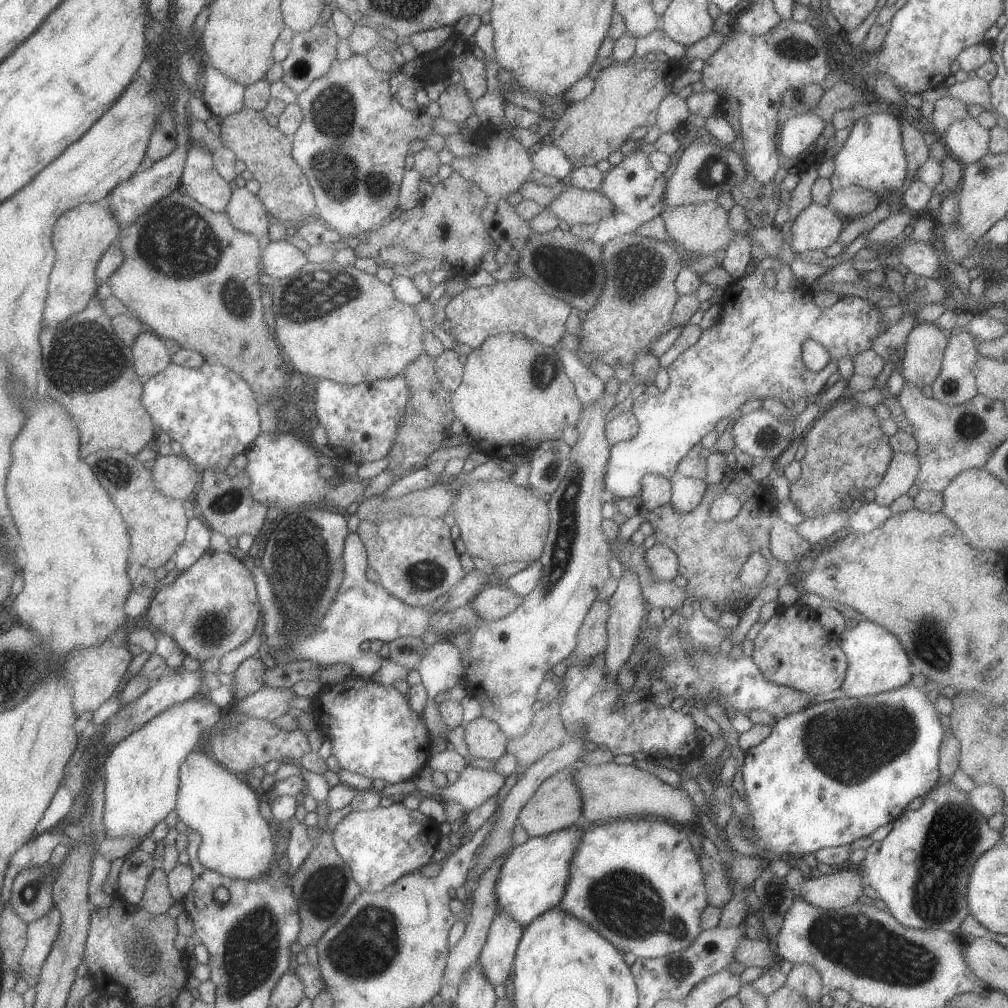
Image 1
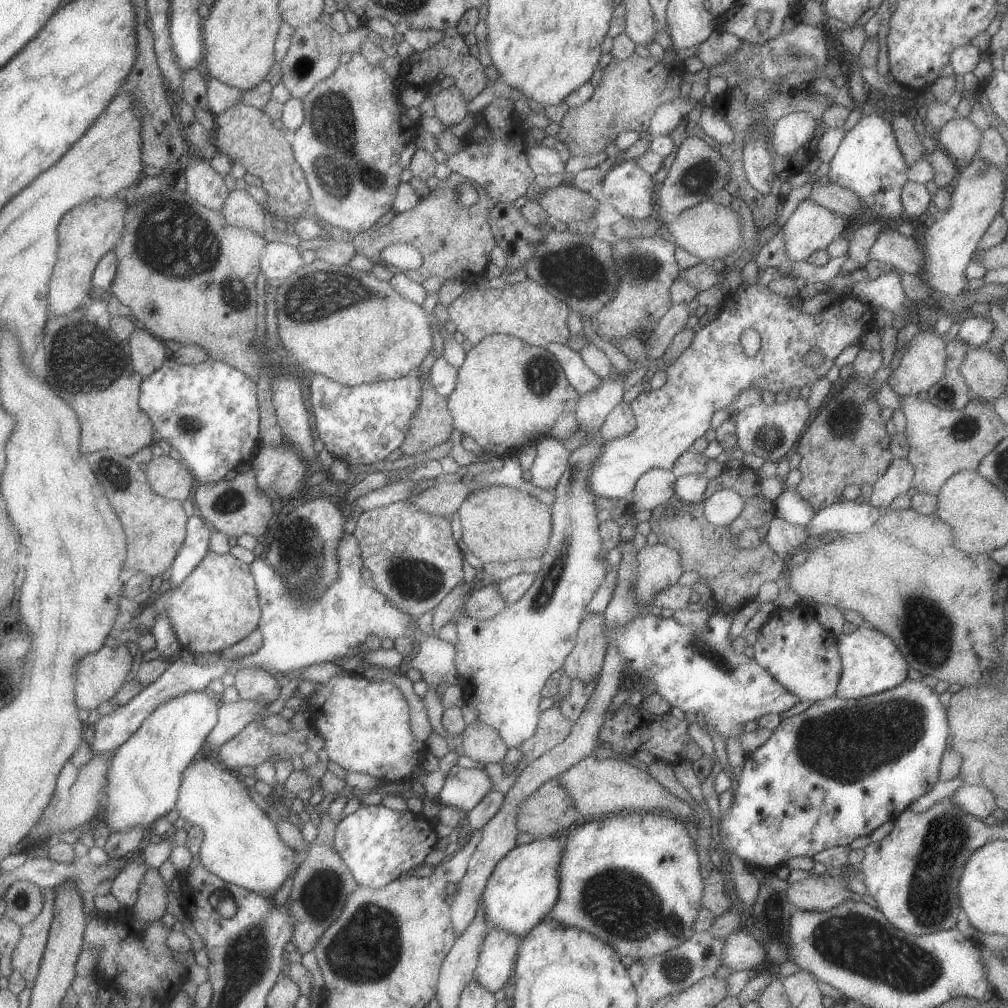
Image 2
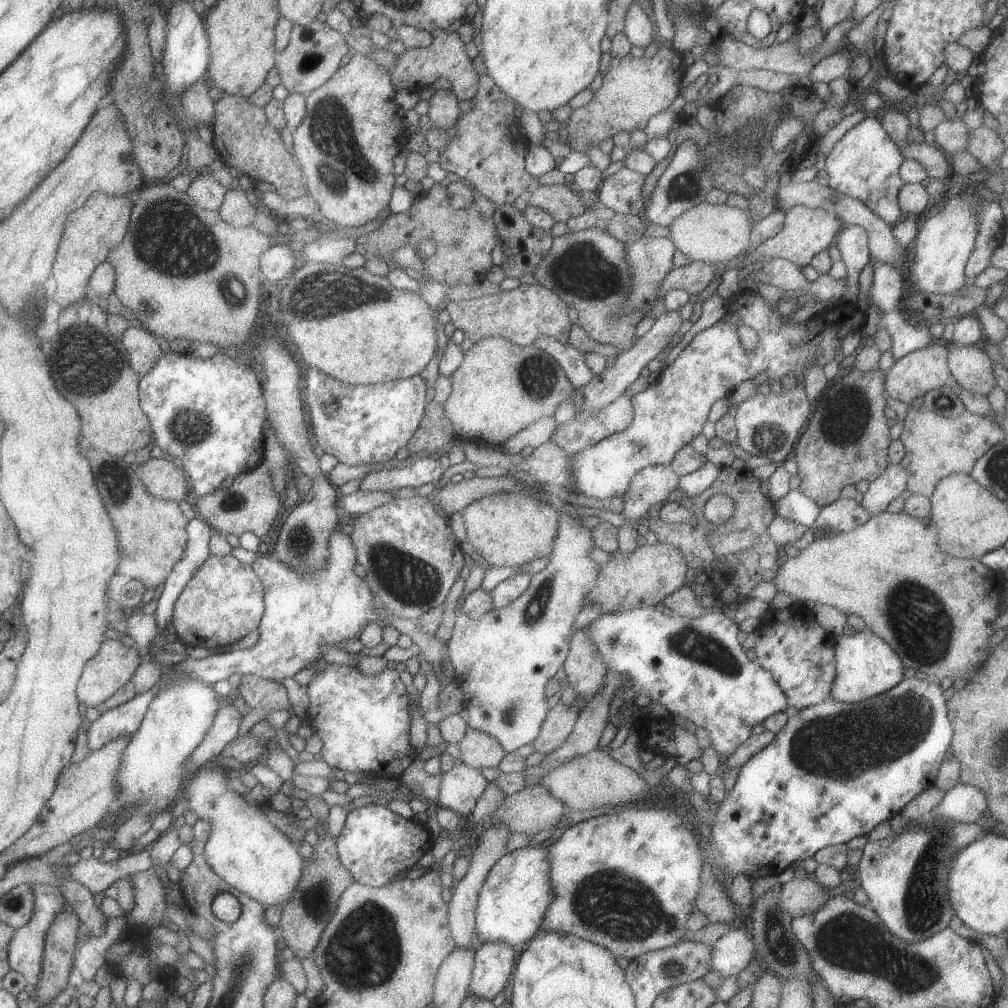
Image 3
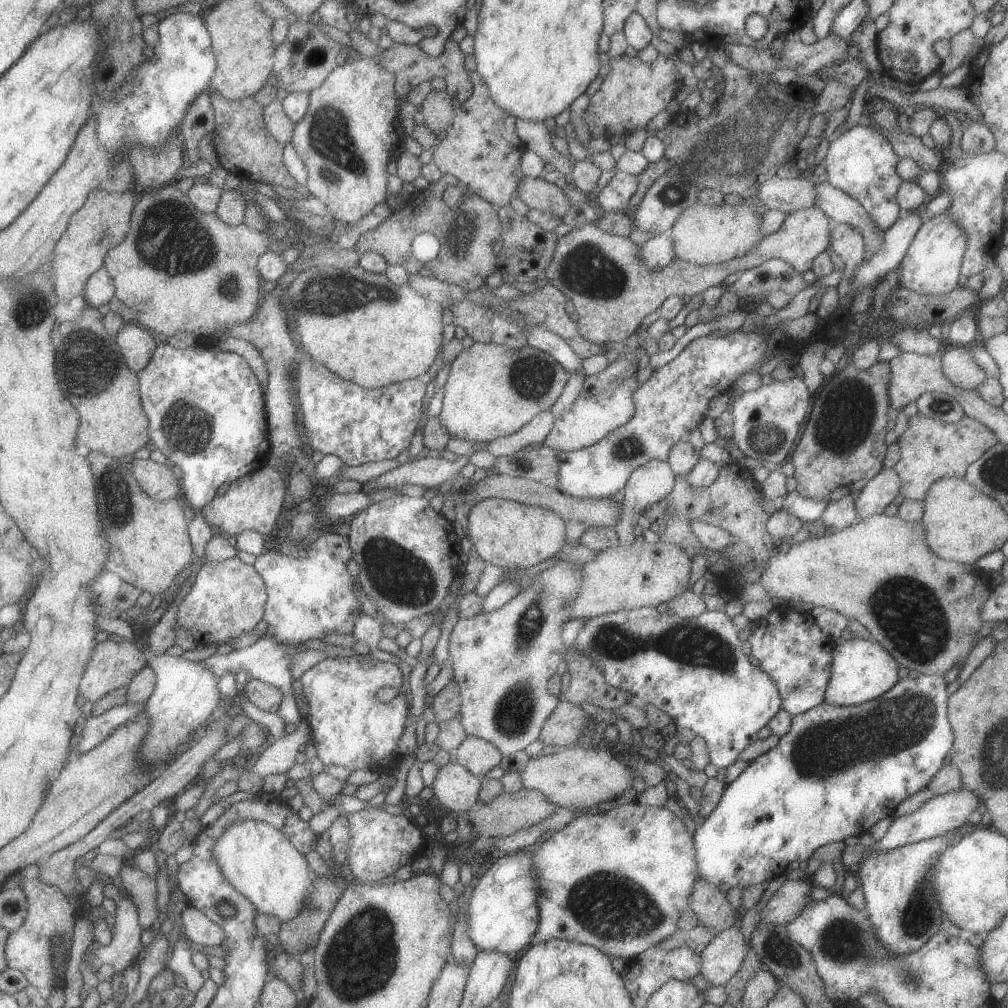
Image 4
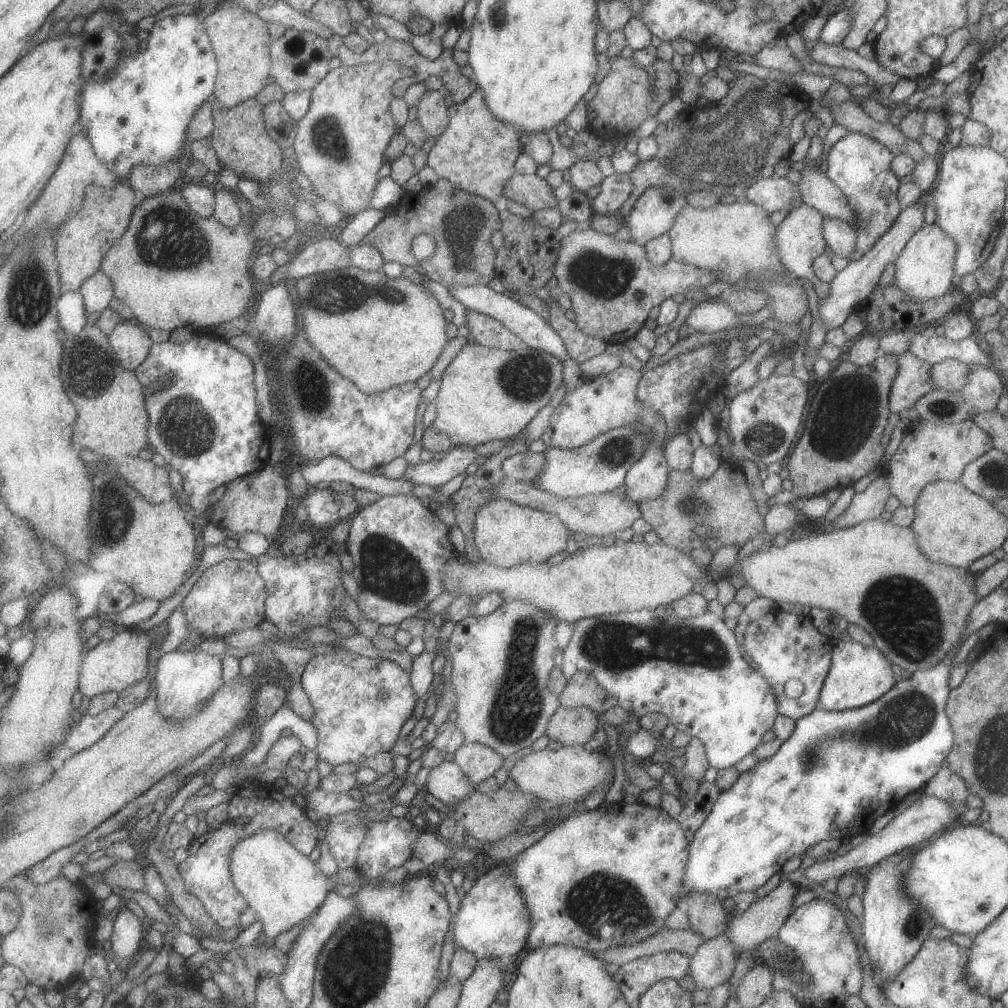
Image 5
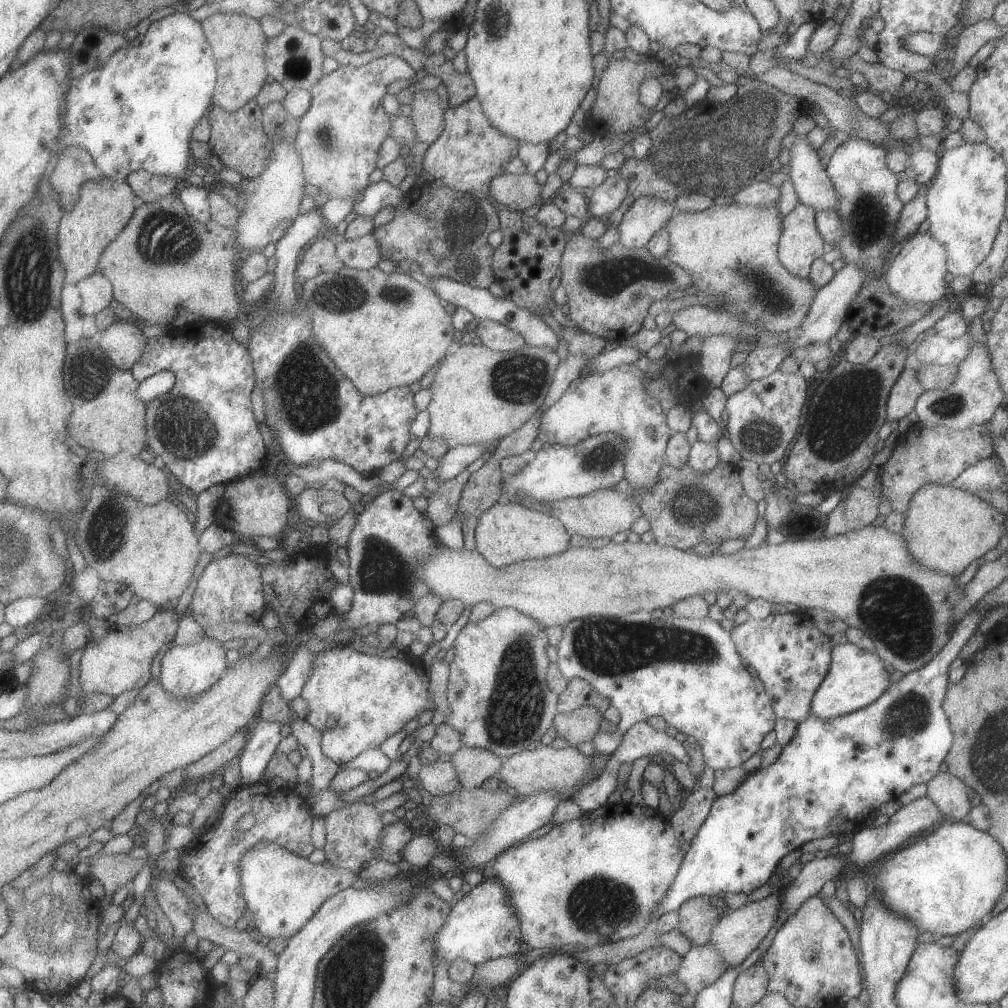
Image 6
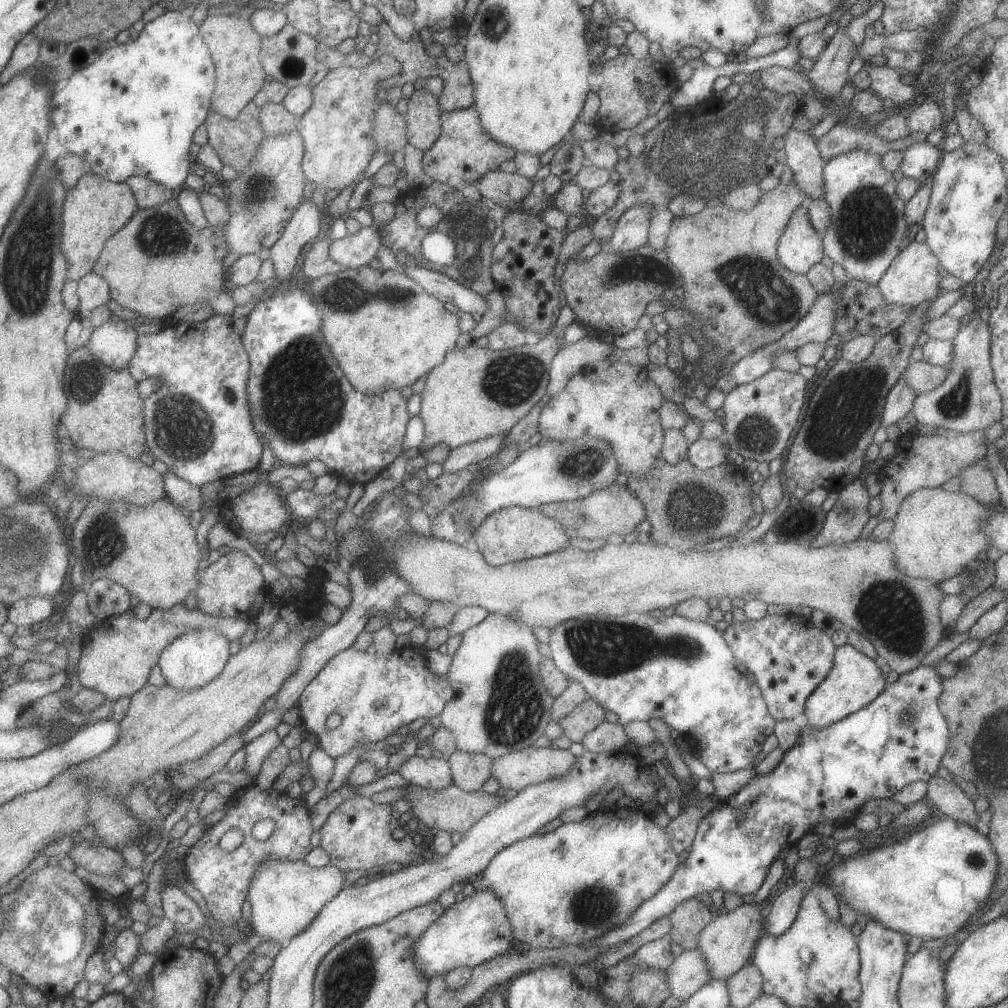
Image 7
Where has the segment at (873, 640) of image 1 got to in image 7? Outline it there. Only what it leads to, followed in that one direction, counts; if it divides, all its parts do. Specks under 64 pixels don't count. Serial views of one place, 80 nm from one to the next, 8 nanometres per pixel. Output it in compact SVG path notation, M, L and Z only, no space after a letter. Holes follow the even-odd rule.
M849 644L835 648L833 666L829 674L805 700L803 714L807 718L807 726L811 728L831 726L833 722L867 706L883 691L885 686L885 678L879 670L879 664L879 661L867 658L865 654L857 652Z

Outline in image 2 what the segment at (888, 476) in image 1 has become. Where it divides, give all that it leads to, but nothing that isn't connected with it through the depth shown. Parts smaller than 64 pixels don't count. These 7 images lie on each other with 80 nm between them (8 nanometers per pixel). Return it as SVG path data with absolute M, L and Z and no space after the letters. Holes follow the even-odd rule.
M892 457L883 476L880 476L871 485L872 491L867 502L879 510L888 510L893 498L897 498L899 494L905 494L909 490L913 473L913 467L905 457Z

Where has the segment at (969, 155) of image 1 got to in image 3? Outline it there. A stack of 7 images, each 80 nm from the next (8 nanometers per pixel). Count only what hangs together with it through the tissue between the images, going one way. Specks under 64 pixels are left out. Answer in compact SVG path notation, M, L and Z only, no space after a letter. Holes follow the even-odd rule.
M961 117L946 118L933 129L933 144L949 157L956 152L966 151L970 132Z

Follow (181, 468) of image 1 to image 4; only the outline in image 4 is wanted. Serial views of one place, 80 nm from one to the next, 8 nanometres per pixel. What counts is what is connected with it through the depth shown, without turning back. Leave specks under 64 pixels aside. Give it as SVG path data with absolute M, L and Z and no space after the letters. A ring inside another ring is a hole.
M149 458L133 459L129 466L138 486L153 500L181 499L180 481L171 473L168 463L157 463Z

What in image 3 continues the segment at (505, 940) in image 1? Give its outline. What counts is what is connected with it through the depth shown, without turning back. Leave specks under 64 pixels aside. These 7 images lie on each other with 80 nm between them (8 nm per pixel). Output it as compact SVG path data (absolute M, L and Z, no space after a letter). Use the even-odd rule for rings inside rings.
M502 940L481 943L474 952L468 993L491 1001L511 976L513 956L513 947Z

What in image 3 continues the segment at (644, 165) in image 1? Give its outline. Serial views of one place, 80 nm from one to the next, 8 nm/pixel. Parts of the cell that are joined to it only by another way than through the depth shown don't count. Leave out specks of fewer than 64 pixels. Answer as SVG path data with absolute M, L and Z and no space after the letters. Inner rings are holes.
M624 166L614 174L603 177L595 199L615 213L639 215L645 202L642 195L643 185L644 176Z

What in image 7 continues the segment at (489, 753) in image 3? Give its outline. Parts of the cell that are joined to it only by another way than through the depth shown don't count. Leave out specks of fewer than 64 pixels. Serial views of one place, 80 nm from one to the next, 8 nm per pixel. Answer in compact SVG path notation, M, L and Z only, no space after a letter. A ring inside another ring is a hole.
M453 752L445 761L449 764L451 785L465 792L482 789L485 780L491 780L491 757L485 754Z

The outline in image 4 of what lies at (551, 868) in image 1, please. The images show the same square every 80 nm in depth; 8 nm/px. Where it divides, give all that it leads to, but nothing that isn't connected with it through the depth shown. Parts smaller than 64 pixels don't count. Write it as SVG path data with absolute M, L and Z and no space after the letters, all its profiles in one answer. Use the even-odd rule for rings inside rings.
M519 848L505 853L483 872L468 900L468 938L479 951L499 951L513 956L533 943L539 920L538 884L532 871L532 853Z

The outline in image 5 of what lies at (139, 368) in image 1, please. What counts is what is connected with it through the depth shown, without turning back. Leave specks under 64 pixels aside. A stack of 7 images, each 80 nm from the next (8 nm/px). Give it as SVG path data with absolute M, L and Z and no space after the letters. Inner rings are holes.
M122 320L107 336L109 350L126 371L134 371L145 360L153 344L147 329L134 320Z

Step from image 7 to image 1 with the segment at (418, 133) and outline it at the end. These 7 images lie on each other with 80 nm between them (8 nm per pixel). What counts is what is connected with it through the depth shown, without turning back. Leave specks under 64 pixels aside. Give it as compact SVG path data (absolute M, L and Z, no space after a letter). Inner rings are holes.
M461 82L446 86L436 102L440 108L441 118L449 122L463 122L474 112L472 100L468 97Z

